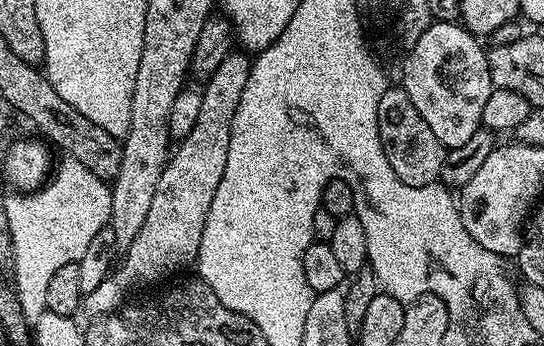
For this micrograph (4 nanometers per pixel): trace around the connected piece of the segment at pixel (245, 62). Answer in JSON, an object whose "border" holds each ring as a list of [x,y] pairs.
{"border":[[[232,50],[219,63],[218,70],[203,81],[198,122],[194,122],[194,130],[190,130],[169,155],[168,164],[158,178],[158,186],[154,186],[154,198],[150,201],[146,222],[142,222],[142,230],[138,230],[134,242],[123,249],[124,261],[120,260],[118,267],[108,273],[102,286],[84,294],[82,308],[85,313],[89,312],[89,317],[109,316],[129,299],[131,288],[156,284],[182,271],[187,264],[197,263],[203,224],[226,169],[234,114],[238,102],[242,102],[242,90],[246,90],[251,73],[252,60],[243,51]]]}

